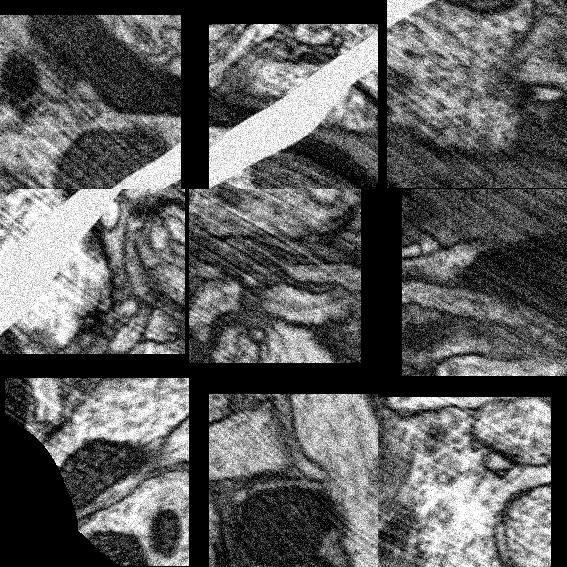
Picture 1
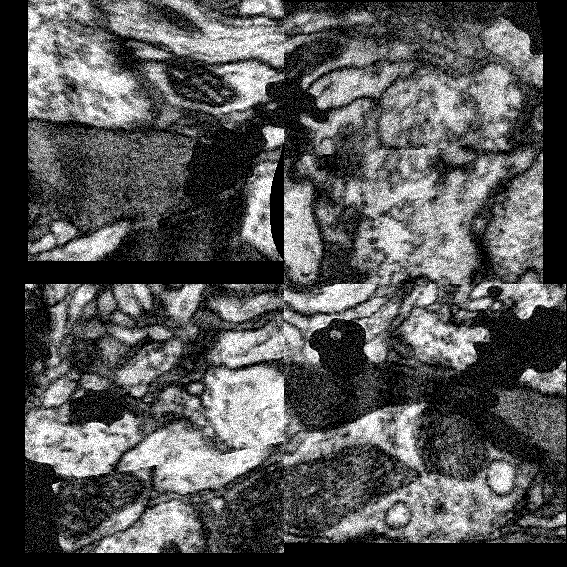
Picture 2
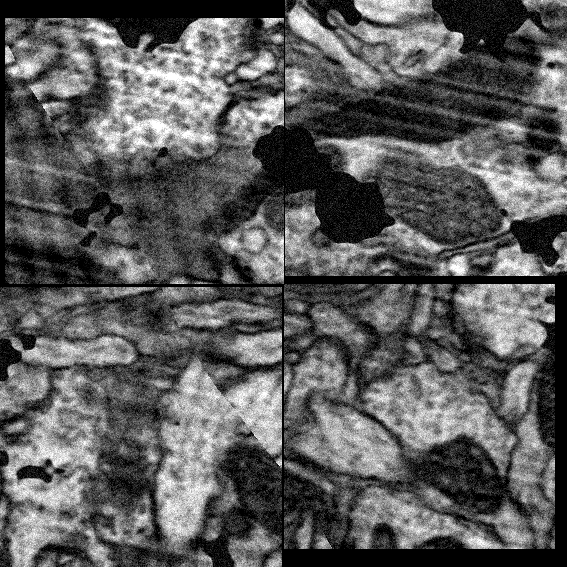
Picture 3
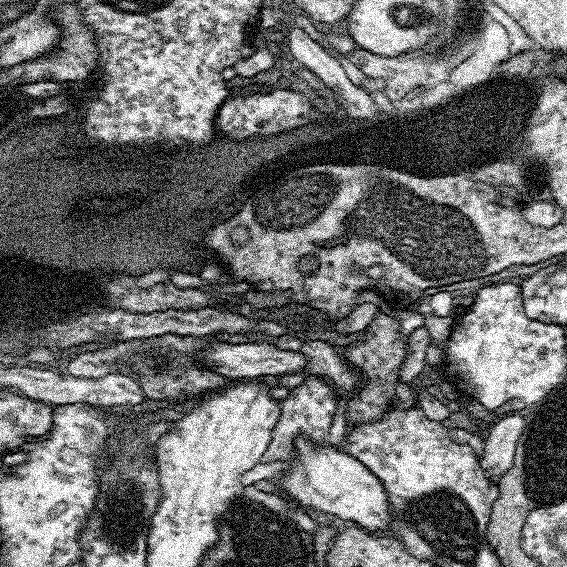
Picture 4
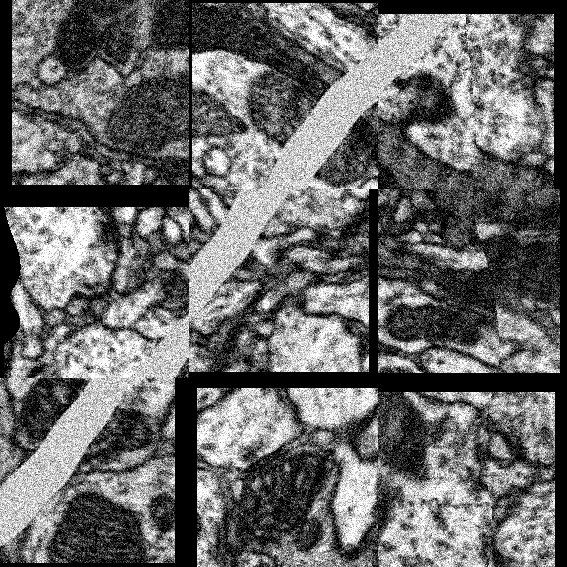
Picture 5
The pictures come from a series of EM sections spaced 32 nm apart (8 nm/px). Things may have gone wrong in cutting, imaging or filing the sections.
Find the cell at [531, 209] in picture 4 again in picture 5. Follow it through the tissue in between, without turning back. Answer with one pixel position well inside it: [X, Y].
[51, 71]

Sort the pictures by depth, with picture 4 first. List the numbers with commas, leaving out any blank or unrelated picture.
4, 3, 1, 2, 5

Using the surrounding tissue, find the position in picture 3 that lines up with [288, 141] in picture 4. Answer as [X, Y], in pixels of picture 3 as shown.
[293, 115]

